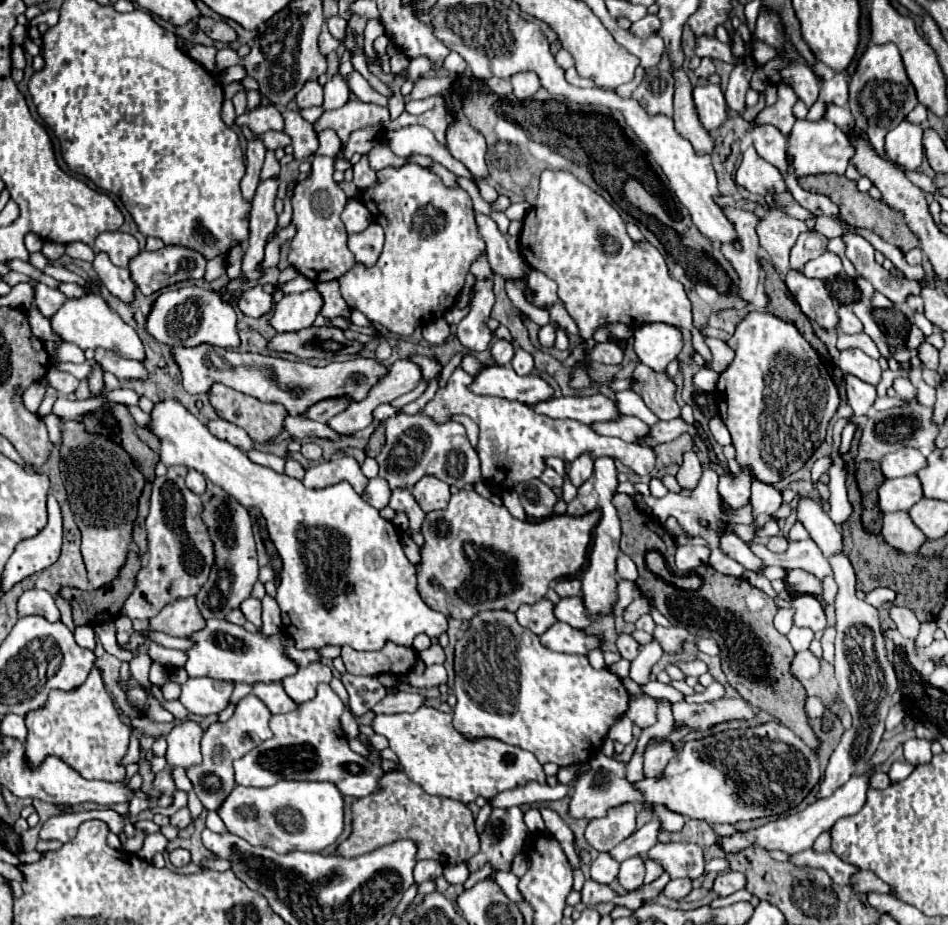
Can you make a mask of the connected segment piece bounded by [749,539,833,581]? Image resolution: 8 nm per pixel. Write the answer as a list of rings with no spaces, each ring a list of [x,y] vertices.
[[[813,539],[791,541],[789,549],[781,555],[771,553],[765,545],[759,545],[755,541],[751,541],[749,545],[753,545],[753,551],[769,565],[777,565],[777,567],[785,567],[785,569],[803,569],[803,571],[815,575],[819,581],[827,575],[833,575],[829,561],[823,557],[821,549],[815,545]]]

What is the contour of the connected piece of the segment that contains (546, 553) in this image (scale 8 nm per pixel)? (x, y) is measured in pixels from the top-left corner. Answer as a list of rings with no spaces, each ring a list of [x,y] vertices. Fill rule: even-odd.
[[[461,489],[457,495],[451,495],[447,509],[431,511],[425,517],[425,547],[421,549],[421,563],[417,565],[421,597],[431,609],[461,621],[469,621],[475,613],[487,609],[517,611],[523,603],[533,605],[545,597],[551,581],[581,571],[595,523],[597,513],[585,517],[555,515],[545,521],[519,521],[507,511],[507,507],[499,507],[471,489]]]

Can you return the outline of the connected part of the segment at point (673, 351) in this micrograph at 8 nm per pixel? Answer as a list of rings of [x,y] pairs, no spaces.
[[[641,325],[635,329],[635,353],[641,363],[653,371],[665,371],[665,367],[679,355],[683,347],[681,329],[673,325]]]

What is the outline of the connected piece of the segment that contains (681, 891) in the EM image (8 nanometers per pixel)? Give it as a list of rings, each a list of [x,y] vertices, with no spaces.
[[[689,877],[671,879],[663,891],[665,891],[665,895],[671,897],[671,899],[683,899],[683,897],[687,897],[687,895],[693,891],[693,885],[691,885],[691,879],[689,879]]]

